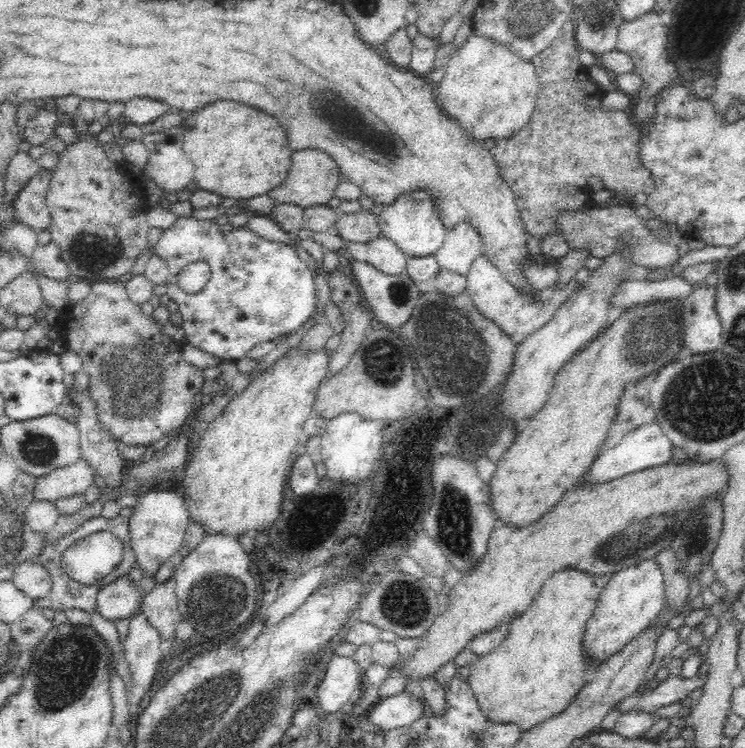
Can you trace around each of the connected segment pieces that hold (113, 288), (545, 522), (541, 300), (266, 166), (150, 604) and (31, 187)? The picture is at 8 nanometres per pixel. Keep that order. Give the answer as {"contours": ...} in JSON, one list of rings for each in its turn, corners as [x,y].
{"contours":[[[[104,280],[90,282],[90,290],[84,300],[77,303],[72,303],[71,306],[64,312],[59,314],[54,328],[58,328],[60,333],[60,339],[66,344],[66,351],[74,351],[84,362],[82,371],[90,375],[90,383],[88,390],[90,395],[94,399],[94,408],[97,412],[97,418],[99,420],[100,427],[104,434],[111,436],[114,440],[120,441],[126,445],[132,445],[141,447],[143,445],[151,445],[166,437],[168,434],[172,434],[177,429],[180,429],[184,424],[186,418],[190,415],[193,410],[195,397],[201,393],[201,389],[204,385],[204,370],[196,368],[183,360],[182,358],[182,347],[188,344],[186,339],[176,342],[170,336],[163,334],[162,327],[152,318],[152,316],[145,316],[141,312],[140,305],[136,305],[130,301],[126,287],[123,280]]],[[[670,460],[666,464],[648,467],[631,475],[622,475],[608,482],[578,483],[566,491],[546,514],[529,525],[518,528],[505,524],[493,529],[484,558],[474,568],[464,572],[458,583],[448,587],[448,606],[440,610],[432,626],[422,636],[418,636],[418,648],[402,668],[405,678],[416,677],[422,680],[434,677],[442,665],[452,661],[467,647],[472,637],[488,632],[498,625],[510,624],[514,617],[530,606],[546,580],[555,572],[572,567],[590,576],[605,575],[631,567],[641,560],[653,558],[660,550],[670,546],[672,538],[706,496],[720,496],[726,492],[727,482],[728,471],[721,460],[681,464]]],[[[480,253],[472,261],[470,270],[465,277],[467,280],[465,290],[472,297],[474,305],[486,316],[486,319],[492,320],[497,326],[500,326],[504,333],[510,336],[513,343],[516,344],[524,342],[530,334],[534,334],[538,328],[542,328],[544,324],[548,323],[550,318],[556,314],[556,310],[568,300],[574,289],[583,287],[582,282],[572,278],[562,288],[550,286],[538,291],[535,295],[526,295],[506,280],[506,277],[483,253]]],[[[222,100],[185,114],[180,127],[183,129],[184,154],[195,166],[193,180],[200,189],[215,192],[224,198],[247,199],[267,194],[288,176],[293,150],[288,146],[286,130],[278,124],[278,120],[256,108]]],[[[174,579],[156,584],[143,598],[141,611],[152,628],[160,633],[160,637],[175,639],[176,625],[182,620],[182,615],[178,610]]],[[[43,170],[36,173],[17,192],[13,200],[16,219],[26,226],[32,227],[37,233],[46,230],[52,217],[45,205],[46,195],[50,188],[52,170]]]]}

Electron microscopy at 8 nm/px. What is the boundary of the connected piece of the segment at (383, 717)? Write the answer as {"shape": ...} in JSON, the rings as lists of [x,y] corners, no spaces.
{"shape":[[[403,691],[385,699],[380,698],[365,715],[377,730],[407,727],[424,715],[425,703],[425,699],[420,701],[415,695]]]}

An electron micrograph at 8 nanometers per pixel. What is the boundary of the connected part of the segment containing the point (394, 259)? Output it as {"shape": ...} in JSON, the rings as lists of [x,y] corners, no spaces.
{"shape":[[[384,235],[367,242],[367,260],[382,273],[389,275],[404,273],[407,257],[398,249],[398,245]]]}

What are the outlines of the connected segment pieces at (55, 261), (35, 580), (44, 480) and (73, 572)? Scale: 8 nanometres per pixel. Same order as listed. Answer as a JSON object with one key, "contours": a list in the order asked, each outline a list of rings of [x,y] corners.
{"contours":[[[[54,241],[38,245],[30,258],[30,265],[35,273],[48,278],[60,281],[72,280],[66,263],[60,258],[60,247]]],[[[34,560],[17,564],[10,580],[18,590],[32,600],[45,598],[53,586],[48,569]]],[[[86,460],[57,468],[42,476],[37,476],[33,490],[33,500],[55,500],[66,496],[84,495],[94,483],[95,470]]],[[[98,531],[78,539],[63,552],[63,571],[82,584],[99,583],[123,557],[123,543],[112,532]]]]}

